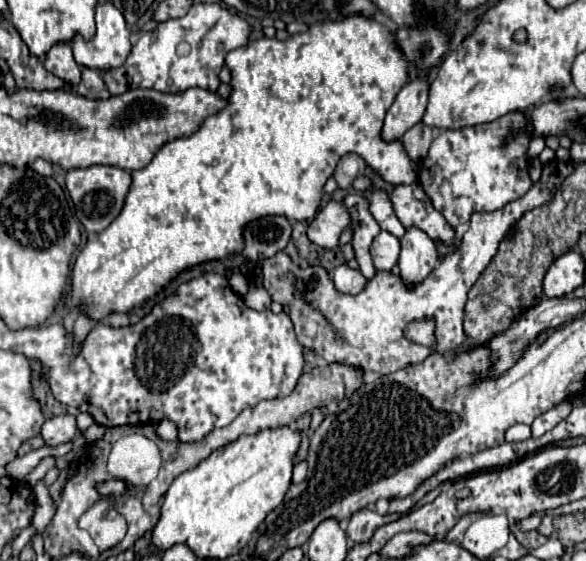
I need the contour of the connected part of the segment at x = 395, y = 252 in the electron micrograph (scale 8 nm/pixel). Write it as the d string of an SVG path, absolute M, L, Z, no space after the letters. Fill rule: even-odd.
M381 230L371 244L371 256L377 270L391 270L399 260L399 240Z

